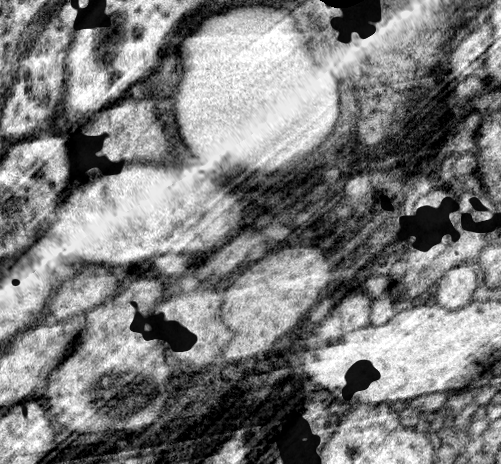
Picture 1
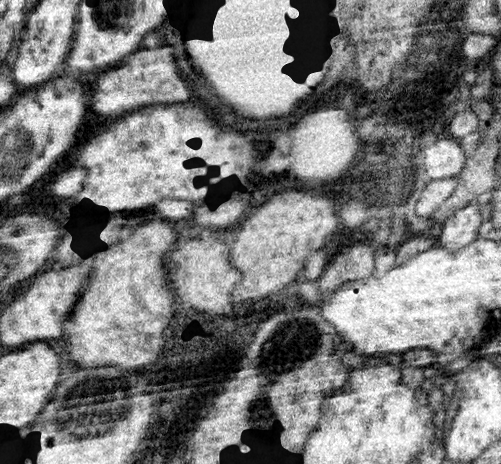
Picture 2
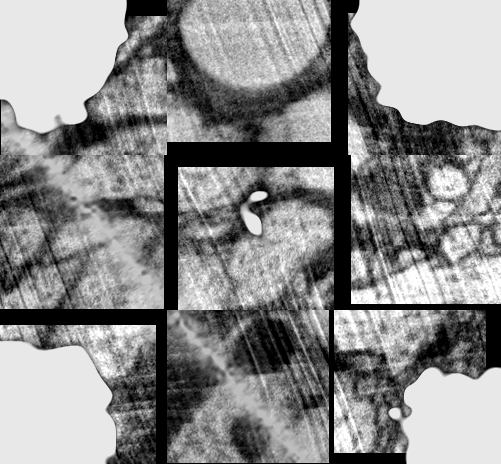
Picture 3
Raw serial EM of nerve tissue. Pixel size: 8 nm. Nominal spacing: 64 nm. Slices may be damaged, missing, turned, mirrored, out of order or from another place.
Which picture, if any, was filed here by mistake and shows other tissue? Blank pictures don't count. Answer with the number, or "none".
none

